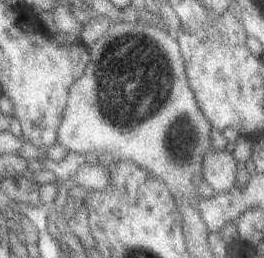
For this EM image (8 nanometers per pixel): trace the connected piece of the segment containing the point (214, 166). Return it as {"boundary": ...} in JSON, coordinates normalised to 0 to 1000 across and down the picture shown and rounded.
{"boundary":[[[792,581],[765,624],[765,690],[803,748],[864,744],[894,725],[894,624],[875,593]]]}

